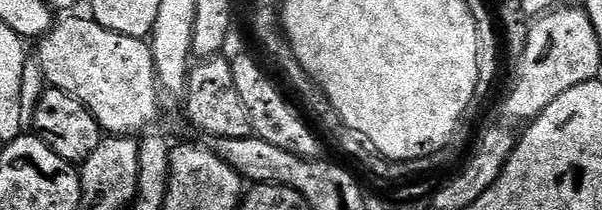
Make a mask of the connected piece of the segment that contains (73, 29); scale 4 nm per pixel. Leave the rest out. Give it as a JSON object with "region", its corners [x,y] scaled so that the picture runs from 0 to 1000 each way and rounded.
{"region":[[[125,81],[100,86],[105,95],[100,110],[96,95],[85,143],[63,190],[61,295],[73,381],[90,429],[106,433],[128,462],[128,481],[135,481],[135,500],[141,500],[148,519],[148,538],[154,538],[154,557],[173,629],[183,633],[186,648],[208,643],[213,652],[224,652],[243,629],[249,610],[244,600],[264,567],[264,452],[267,457],[249,200],[208,176],[201,157],[188,157],[150,81],[118,86]]]}

